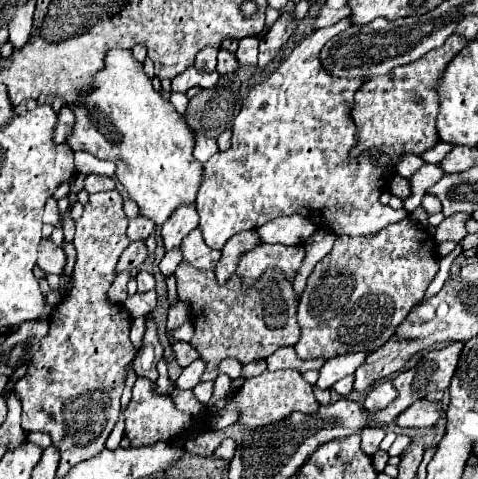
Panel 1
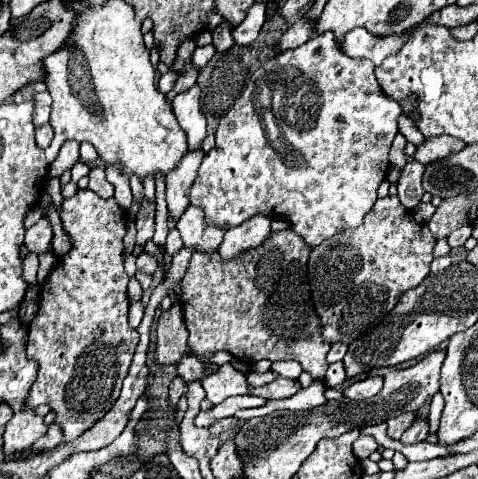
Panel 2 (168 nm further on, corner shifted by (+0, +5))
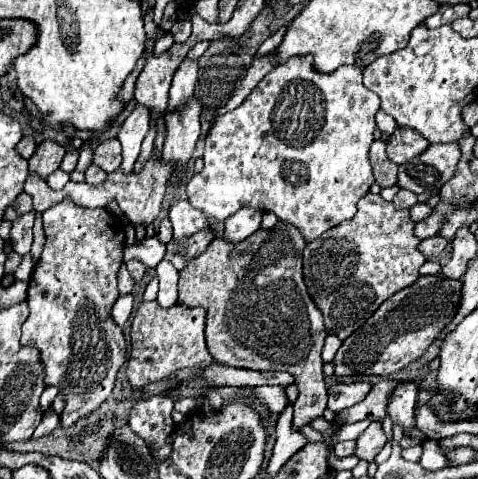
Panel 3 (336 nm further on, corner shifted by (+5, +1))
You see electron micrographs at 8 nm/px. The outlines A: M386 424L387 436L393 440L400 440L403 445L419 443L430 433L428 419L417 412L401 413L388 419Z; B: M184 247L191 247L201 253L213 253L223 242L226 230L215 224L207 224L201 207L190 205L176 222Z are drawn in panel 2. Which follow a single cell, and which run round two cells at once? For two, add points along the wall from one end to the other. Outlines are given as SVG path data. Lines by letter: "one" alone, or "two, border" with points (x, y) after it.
A: two, border (416, 412), (400, 436), (400, 440)
B: one

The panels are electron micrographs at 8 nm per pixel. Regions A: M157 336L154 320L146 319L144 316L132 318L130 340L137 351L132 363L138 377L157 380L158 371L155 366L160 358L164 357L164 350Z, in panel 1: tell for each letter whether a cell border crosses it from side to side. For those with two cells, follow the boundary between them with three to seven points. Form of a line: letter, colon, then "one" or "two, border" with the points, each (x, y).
A: two, border (146, 319), (141, 347), (137, 351)

